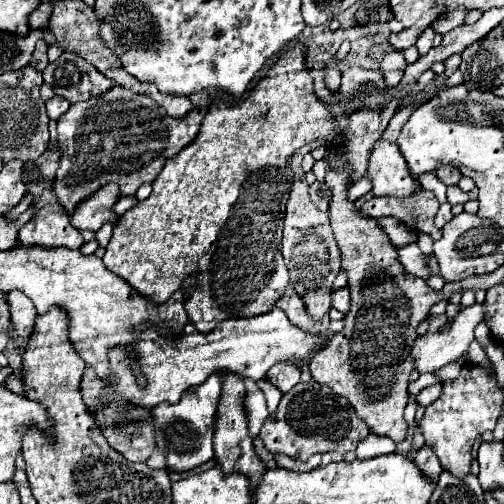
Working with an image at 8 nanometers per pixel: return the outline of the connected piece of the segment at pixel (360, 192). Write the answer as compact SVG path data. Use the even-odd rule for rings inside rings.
M365 173L359 181L354 183L350 187L348 191L348 198L351 201L355 201L356 199L367 194L369 191L371 191L371 189L372 189L372 184L370 177L367 173Z

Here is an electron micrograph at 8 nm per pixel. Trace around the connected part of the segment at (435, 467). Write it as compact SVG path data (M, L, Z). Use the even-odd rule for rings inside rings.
M422 447L416 455L416 467L424 473L424 477L430 477L434 483L438 481L440 473L442 473L442 465L438 461L438 457L434 455L434 451L430 447Z

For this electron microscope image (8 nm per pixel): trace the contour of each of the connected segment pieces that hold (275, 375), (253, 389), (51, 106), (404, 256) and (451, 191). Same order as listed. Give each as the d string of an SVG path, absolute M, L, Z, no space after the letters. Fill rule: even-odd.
M292 363L274 365L266 373L266 381L272 383L274 387L278 387L282 393L288 393L300 381L300 369L296 365L292 365Z
M244 379L244 385L246 385L244 411L248 413L248 435L256 439L260 433L260 427L264 425L268 417L266 399L264 399L264 393L258 389L258 385L252 379Z
M54 97L54 99L50 99L50 101L46 101L46 109L48 109L48 115L50 115L50 119L58 119L60 115L64 115L64 111L70 107L70 101L68 99L62 99L62 97Z
M408 245L408 247L398 247L400 253L400 263L404 265L404 269L416 277L428 279L430 271L426 267L426 255L418 249L418 245Z
M458 185L448 187L446 197L448 197L448 203L450 203L450 205L456 205L456 203L466 203L466 201L470 199L470 197L468 197L468 193L464 193Z

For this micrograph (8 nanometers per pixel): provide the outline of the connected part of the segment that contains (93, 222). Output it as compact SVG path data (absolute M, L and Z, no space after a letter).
M116 183L106 185L100 189L100 193L88 197L78 205L78 209L72 213L70 221L76 229L90 229L98 231L104 223L116 223L118 215L112 211L114 203L120 197L120 189Z

